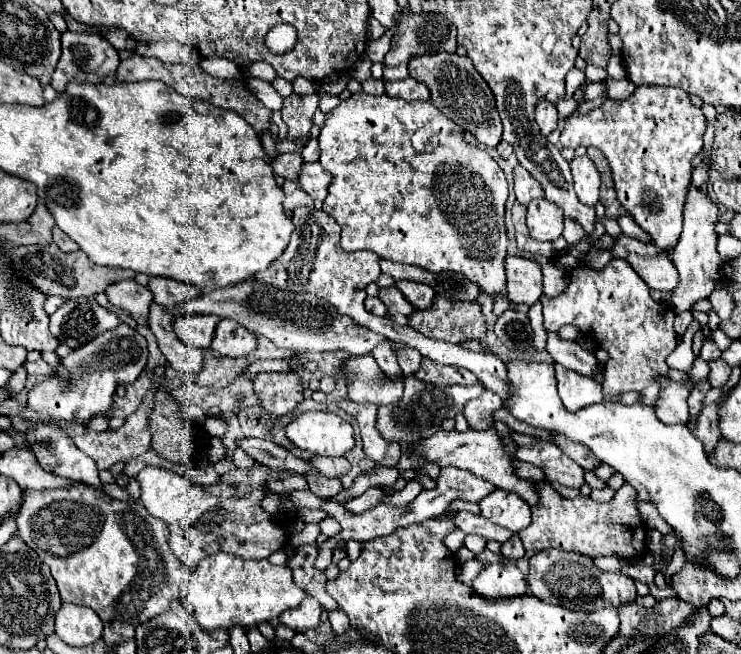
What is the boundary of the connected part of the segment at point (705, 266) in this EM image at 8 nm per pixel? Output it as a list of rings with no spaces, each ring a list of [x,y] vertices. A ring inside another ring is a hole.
[[[690,185],[686,207],[684,207],[684,231],[672,253],[672,263],[678,271],[678,287],[670,297],[670,305],[674,313],[690,311],[694,303],[698,303],[700,299],[708,299],[710,293],[714,291],[714,285],[722,277],[722,259],[716,251],[716,243],[718,243],[718,235],[714,233],[716,223],[718,223],[716,203],[712,203],[708,193],[702,193]]]

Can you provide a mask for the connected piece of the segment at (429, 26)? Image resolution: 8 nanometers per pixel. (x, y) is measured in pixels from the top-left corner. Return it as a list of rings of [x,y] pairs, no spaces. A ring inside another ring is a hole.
[[[406,11],[406,13],[402,13],[398,27],[392,35],[390,51],[386,53],[384,63],[394,67],[400,63],[408,63],[408,59],[412,55],[428,55],[428,53],[438,53],[438,51],[446,51],[446,53],[456,51],[456,27],[454,27],[454,23],[450,23],[444,15],[438,15],[438,13],[414,15],[410,11]]]

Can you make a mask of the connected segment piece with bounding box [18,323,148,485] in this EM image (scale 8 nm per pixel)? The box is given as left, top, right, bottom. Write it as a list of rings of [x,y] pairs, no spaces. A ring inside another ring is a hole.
[[[126,323],[104,331],[92,343],[72,349],[70,355],[60,357],[54,373],[34,385],[28,391],[26,409],[18,415],[26,421],[26,443],[34,453],[38,465],[54,475],[68,477],[74,481],[84,481],[88,485],[100,485],[96,463],[84,455],[68,437],[62,425],[72,421],[88,421],[96,415],[104,415],[112,409],[114,391],[118,385],[128,385],[138,379],[148,362],[147,342],[136,329],[130,331]]]

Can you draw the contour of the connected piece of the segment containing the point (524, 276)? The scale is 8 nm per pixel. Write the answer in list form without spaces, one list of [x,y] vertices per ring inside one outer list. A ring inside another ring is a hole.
[[[506,257],[508,297],[514,303],[534,305],[542,295],[542,265],[526,257]]]

